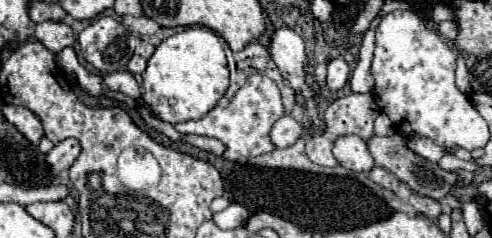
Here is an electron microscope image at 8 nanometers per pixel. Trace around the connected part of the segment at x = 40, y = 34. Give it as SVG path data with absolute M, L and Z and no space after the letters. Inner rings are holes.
M64 21L38 23L34 35L38 41L42 41L54 53L60 53L64 47L72 47L76 43L74 31Z

